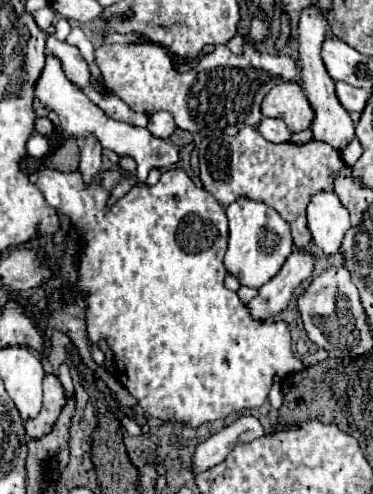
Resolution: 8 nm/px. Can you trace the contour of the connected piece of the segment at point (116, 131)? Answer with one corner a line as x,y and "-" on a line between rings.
52,55
46,57
46,67
44,67
42,77
38,79
38,85
36,85
36,97
38,97
48,109
54,109
54,111
58,113
58,117
60,117
60,129
66,131
68,135
72,135
74,139
86,139
86,137
94,135
94,137
98,137
98,141
100,141
100,145
102,145
104,149
114,151
118,157
128,155
128,157
132,157
132,159
136,161
136,173
131,176
131,179
122,180
112,189
112,193
110,193
110,197
108,197
108,207
114,205
124,193
128,193
132,185
144,183
146,177
148,177
148,173
150,173
150,169
156,167
156,169
162,171
162,169
168,169
168,167
176,165
178,159
180,159
178,149
176,149
170,141
154,137
154,135
152,135
148,129
144,129
144,127
134,127
134,125
128,125
128,123
114,121
114,119
110,119
100,107
96,107
94,103
90,103
90,99
82,93
82,89
74,87
74,85
66,79
60,61
58,61
56,57
52,57

